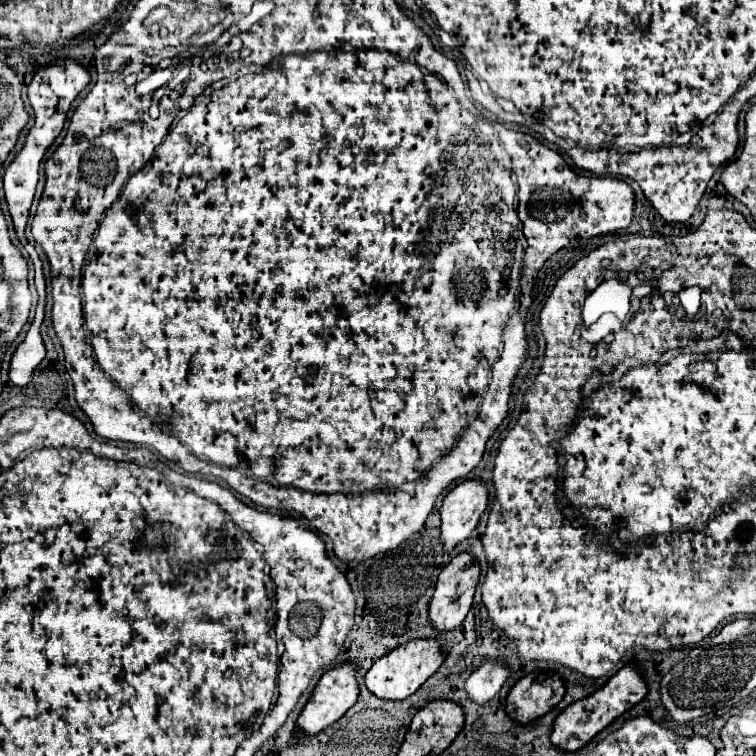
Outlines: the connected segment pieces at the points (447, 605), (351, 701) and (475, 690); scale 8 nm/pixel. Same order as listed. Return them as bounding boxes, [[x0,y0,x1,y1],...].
[[429,553,479,633],[295,663,359,737],[465,663,509,705]]

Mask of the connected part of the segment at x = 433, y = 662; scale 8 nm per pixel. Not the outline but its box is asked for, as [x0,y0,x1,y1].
[365,639,443,701]

